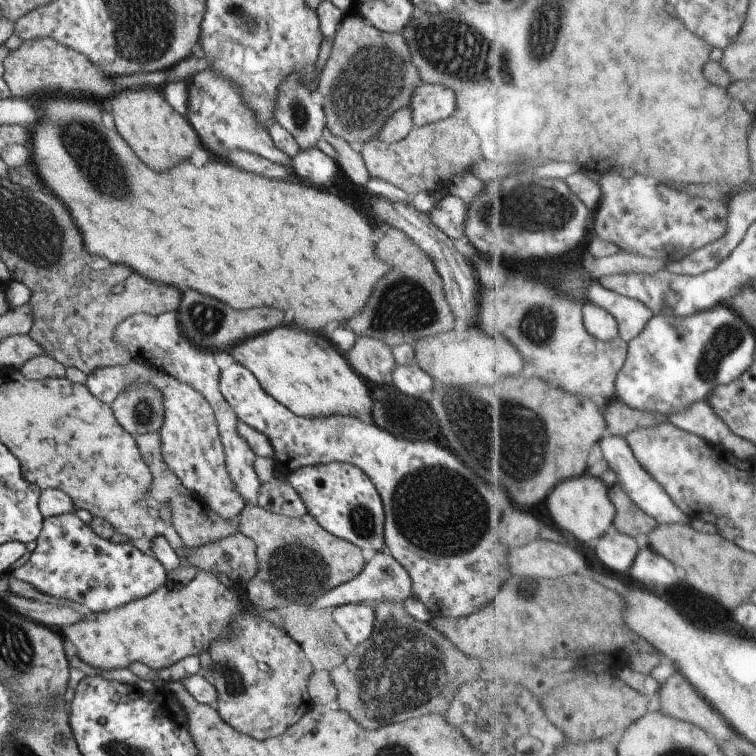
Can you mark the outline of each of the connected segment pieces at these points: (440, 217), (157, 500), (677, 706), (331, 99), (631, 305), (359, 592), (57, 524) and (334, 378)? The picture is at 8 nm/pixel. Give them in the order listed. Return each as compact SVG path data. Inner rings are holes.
M447 194L441 197L426 216L445 236L457 240L464 235L463 220L467 216L465 208L466 202Z
M158 431L137 434L137 436L134 436L134 441L141 455L141 460L149 469L151 475L151 484L149 484L149 488L145 492L144 500L153 503L152 507L155 511L164 505L169 508L170 523L181 539L182 548L195 550L195 548L199 548L203 544L211 544L211 542L215 542L219 538L224 538L236 530L237 518L233 518L229 522L219 518L201 498L184 489L182 484L179 484L179 480L175 478L175 475L167 470L161 456L161 446L159 446L161 442L159 442Z
M679 670L673 672L661 684L659 706L660 710L669 716L690 721L706 729L719 744L729 742L731 736L735 734L734 729L721 718L719 712L697 692Z
M350 11L348 14L345 14L342 19L337 24L337 28L334 32L334 36L331 40L331 49L329 57L321 70L318 87L316 88L316 94L320 95L322 98L321 108L324 114L324 126L327 126L327 130L337 136L337 138L342 138L345 142L351 144L351 142L361 142L367 143L369 140L372 140L375 137L375 134L381 130L381 126L385 124L385 120L393 114L396 110L399 110L403 107L409 107L409 98L411 98L411 92L414 92L415 88L421 85L422 82L419 80L419 75L417 70L413 68L411 64L411 59L409 58L409 50L407 50L407 45L403 40L400 32L383 32L377 30L371 23L366 22L359 14L356 14L354 11Z
M599 280L589 282L589 284L591 284L589 300L609 310L613 318L616 318L619 336L628 343L641 335L650 320L654 318L653 310L641 300L613 292L605 288Z
M384 550L375 552L374 556L366 563L364 563L361 572L345 582L345 584L339 584L335 588L331 588L329 592L321 594L318 598L315 598L307 608L325 608L329 606L341 606L347 603L361 603L364 600L370 600L374 602L375 600L379 601L388 601L391 604L403 603L403 600L407 600L409 596L412 595L411 592L411 581L410 578L401 568L401 565L398 562L393 560L393 557L389 555Z
M75 513L61 514L55 518L42 519L39 534L36 536L35 547L30 552L27 561L19 568L12 571L10 576L21 582L31 584L37 592L59 598L59 600L69 600L81 604L90 610L90 613L105 612L125 606L126 603L143 599L143 596L151 594L165 584L167 576L161 563L151 552L139 552L128 543L115 543L110 539L97 536L89 525L83 523Z
M279 326L263 336L241 340L227 351L235 362L253 374L263 392L286 406L295 416L327 418L333 414L345 414L370 419L373 404L370 385L359 378L341 353L319 336Z

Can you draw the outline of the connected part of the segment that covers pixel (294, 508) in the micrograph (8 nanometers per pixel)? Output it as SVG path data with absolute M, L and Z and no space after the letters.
M273 475L268 481L260 483L256 503L263 510L286 517L303 516L307 512L295 490L289 486L286 475Z

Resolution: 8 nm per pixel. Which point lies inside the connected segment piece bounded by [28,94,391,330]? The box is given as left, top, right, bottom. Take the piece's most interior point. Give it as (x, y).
(247, 241)

